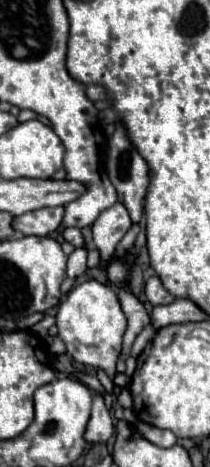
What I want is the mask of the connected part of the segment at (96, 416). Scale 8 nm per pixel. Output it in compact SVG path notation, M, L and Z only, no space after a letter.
M95 394L93 398L93 408L91 408L91 418L87 424L85 440L95 444L95 442L107 442L113 434L113 420L111 414L105 406L105 400L101 394Z

